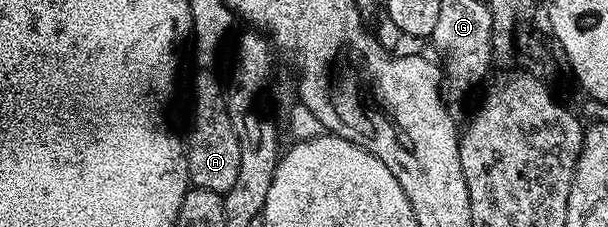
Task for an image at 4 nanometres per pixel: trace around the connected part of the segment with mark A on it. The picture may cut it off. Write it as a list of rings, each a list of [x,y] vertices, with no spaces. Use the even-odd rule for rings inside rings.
[[[202,72],[194,80],[194,110],[190,140],[185,145],[186,159],[190,162],[190,182],[193,187],[225,194],[236,186],[240,174],[240,154],[244,147],[238,131],[232,126],[226,113],[227,93],[222,84],[210,72]]]

